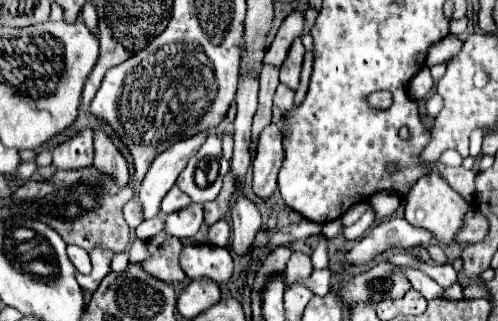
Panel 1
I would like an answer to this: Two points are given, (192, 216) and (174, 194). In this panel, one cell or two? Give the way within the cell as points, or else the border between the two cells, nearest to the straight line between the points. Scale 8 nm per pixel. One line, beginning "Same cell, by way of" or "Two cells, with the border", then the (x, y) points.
Two cells, with the border (165, 215), (173, 214), (174, 212), (179, 212), (182, 208), (187, 208), (190, 204), (193, 203)

